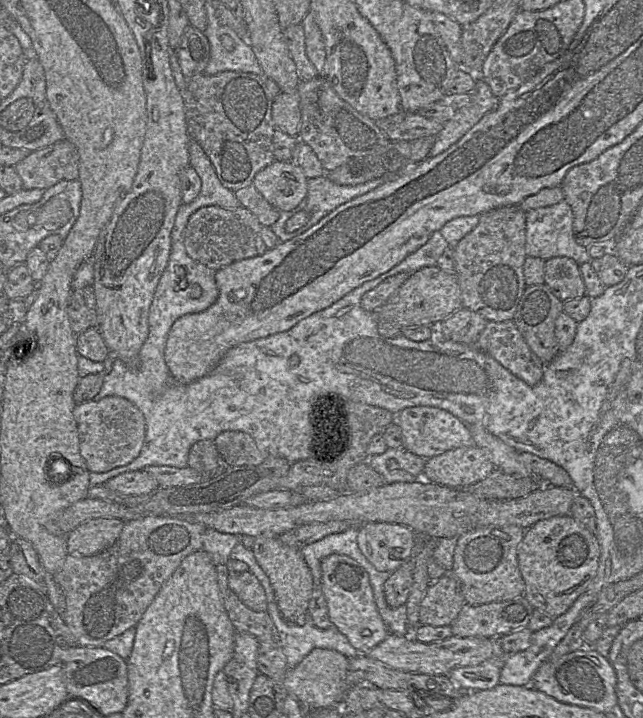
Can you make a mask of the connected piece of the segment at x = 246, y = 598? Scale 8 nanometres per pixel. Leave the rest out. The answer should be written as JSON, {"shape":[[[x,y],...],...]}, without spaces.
{"shape":[[[229,571],[228,586],[242,603],[256,612],[267,611],[265,590],[259,580],[249,571]]]}

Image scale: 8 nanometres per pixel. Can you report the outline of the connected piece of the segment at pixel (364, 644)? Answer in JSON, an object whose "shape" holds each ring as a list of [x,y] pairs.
{"shape":[[[332,554],[322,560],[321,588],[332,625],[359,653],[368,652],[390,635],[378,611],[367,572],[351,557]]]}

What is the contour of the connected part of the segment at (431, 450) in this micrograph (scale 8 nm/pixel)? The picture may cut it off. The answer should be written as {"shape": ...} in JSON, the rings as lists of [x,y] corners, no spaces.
{"shape":[[[438,407],[405,408],[397,414],[396,422],[402,431],[404,448],[426,460],[449,450],[475,445],[469,426],[450,412]]]}

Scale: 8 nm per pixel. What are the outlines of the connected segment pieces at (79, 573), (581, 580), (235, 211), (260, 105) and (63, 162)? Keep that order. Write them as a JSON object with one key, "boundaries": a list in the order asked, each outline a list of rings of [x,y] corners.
{"boundaries":[[[[149,515],[125,522],[115,543],[98,554],[67,555],[63,566],[53,575],[53,579],[65,597],[63,620],[77,644],[103,647],[106,641],[135,627],[182,560],[203,548],[203,535],[207,529],[201,523],[190,523],[172,516]]],[[[571,515],[556,516],[540,520],[525,530],[517,557],[525,584],[523,596],[533,609],[556,618],[571,607],[595,577],[600,545],[596,536]]],[[[205,206],[190,216],[183,242],[189,257],[217,271],[235,261],[264,254],[267,248],[260,235],[261,227],[257,217],[245,207]]],[[[236,71],[216,75],[202,73],[188,79],[182,97],[189,138],[203,148],[224,187],[235,192],[252,184],[255,175],[275,161],[272,152],[272,104],[275,97],[263,78]]],[[[67,139],[30,152],[15,165],[23,182],[23,189],[46,190],[64,180],[79,178],[79,153]]]]}

